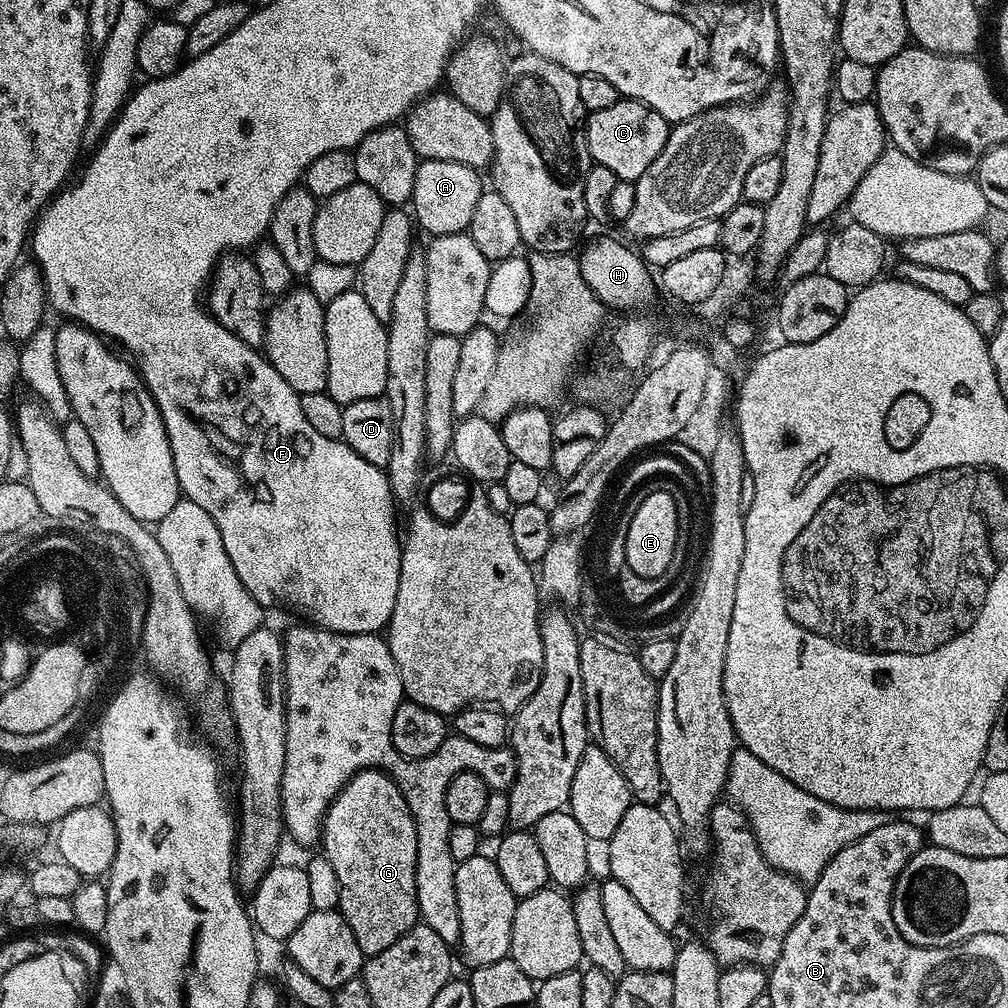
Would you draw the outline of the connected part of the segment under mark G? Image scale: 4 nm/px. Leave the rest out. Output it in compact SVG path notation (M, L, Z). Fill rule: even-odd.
M367 768L353 774L340 788L336 799L328 805L322 829L322 854L338 873L340 887L339 913L350 926L365 957L394 946L402 934L410 931L420 914L416 893L416 863L418 862L418 834L410 814L410 806L387 772Z

